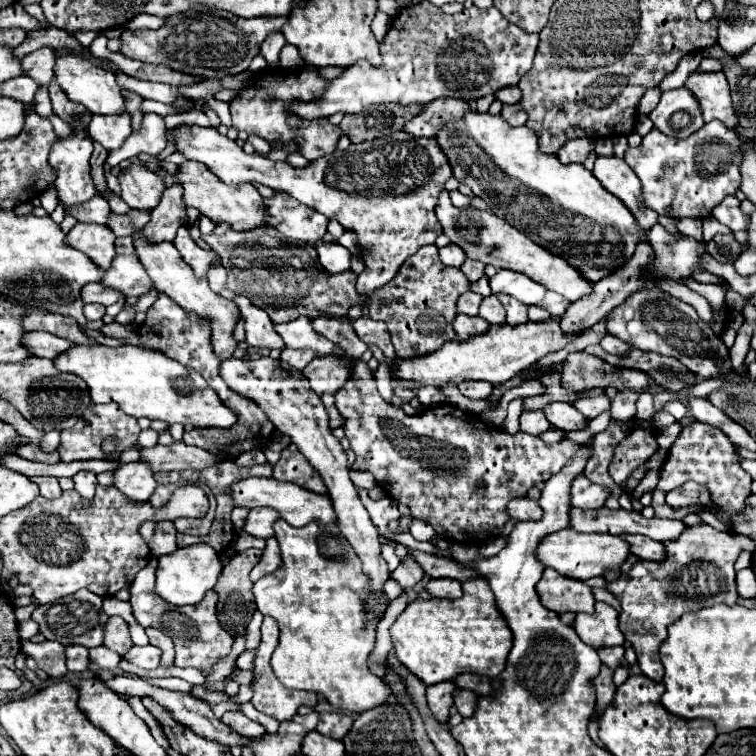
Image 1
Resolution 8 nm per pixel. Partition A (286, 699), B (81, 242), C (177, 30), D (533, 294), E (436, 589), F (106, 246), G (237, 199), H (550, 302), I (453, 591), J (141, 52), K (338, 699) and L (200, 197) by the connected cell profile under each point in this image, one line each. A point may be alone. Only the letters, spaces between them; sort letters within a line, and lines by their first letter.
A
B F
C J
D
E I
G L
H
K

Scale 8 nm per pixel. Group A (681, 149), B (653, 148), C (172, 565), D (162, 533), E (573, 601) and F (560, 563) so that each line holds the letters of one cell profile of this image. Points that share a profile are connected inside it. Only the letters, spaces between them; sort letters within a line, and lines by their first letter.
A B
C
D
E
F

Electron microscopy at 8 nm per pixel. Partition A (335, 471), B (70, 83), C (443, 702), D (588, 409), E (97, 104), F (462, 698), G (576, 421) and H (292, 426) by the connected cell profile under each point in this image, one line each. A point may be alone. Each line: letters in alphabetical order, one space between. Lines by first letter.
A H
B E
C
D
F
G

